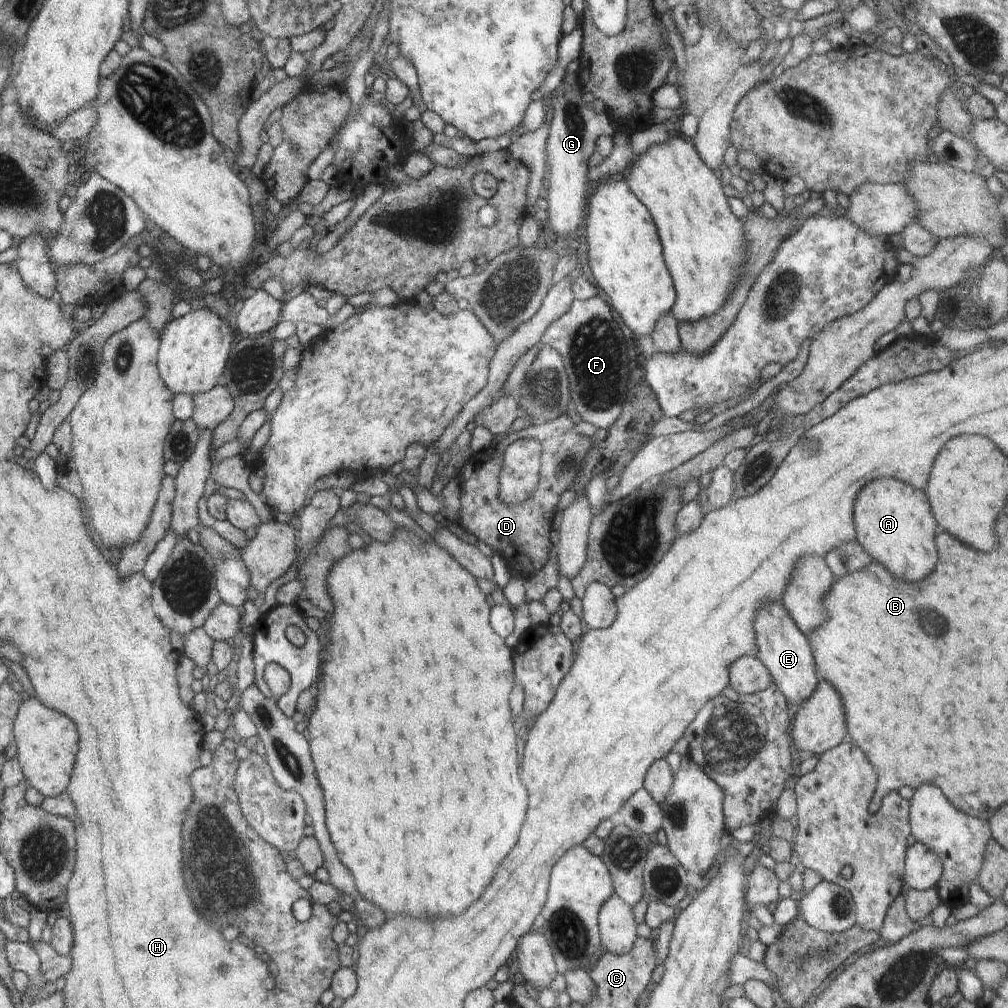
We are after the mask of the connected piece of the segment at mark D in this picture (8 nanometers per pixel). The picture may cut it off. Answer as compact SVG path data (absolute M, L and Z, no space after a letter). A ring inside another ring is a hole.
M562 413L558 418L545 423L534 422L528 428L502 438L498 444L491 444L488 448L478 451L466 460L457 477L461 488L457 521L472 532L477 540L482 540L484 544L488 544L494 554L498 553L503 556L510 564L512 572L518 576L533 576L548 562L551 546L550 532L556 527L558 521L557 502L565 490L576 489L574 482L580 469L582 469L584 456L590 450L591 443L590 438L576 432L574 426L575 424L572 423L567 413ZM518 439L536 439L541 444L541 467L536 490L522 504L511 505L503 503L499 498L499 474L503 467L504 445L513 443Z

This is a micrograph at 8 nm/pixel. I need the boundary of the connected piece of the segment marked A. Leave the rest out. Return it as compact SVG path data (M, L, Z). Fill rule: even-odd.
M878 478L858 494L854 506L854 524L856 540L862 544L862 548L896 578L904 576L914 580L932 572L938 560L934 546L936 522L924 492L914 490L896 478Z

